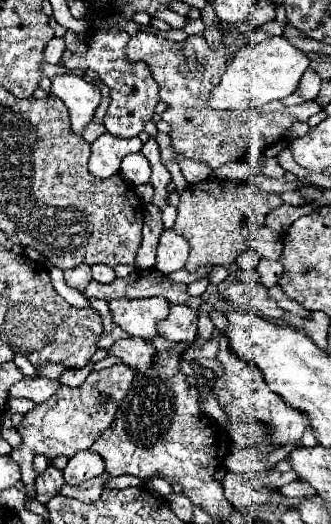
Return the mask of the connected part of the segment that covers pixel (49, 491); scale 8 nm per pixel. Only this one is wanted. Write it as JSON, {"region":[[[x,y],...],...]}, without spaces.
{"region":[[[52,459],[48,461],[48,467],[42,475],[38,475],[36,479],[36,489],[38,489],[38,501],[42,505],[46,505],[52,497],[58,495],[58,487],[64,483],[64,477],[62,477],[62,471],[58,471],[56,467],[50,467],[52,465]]]}

